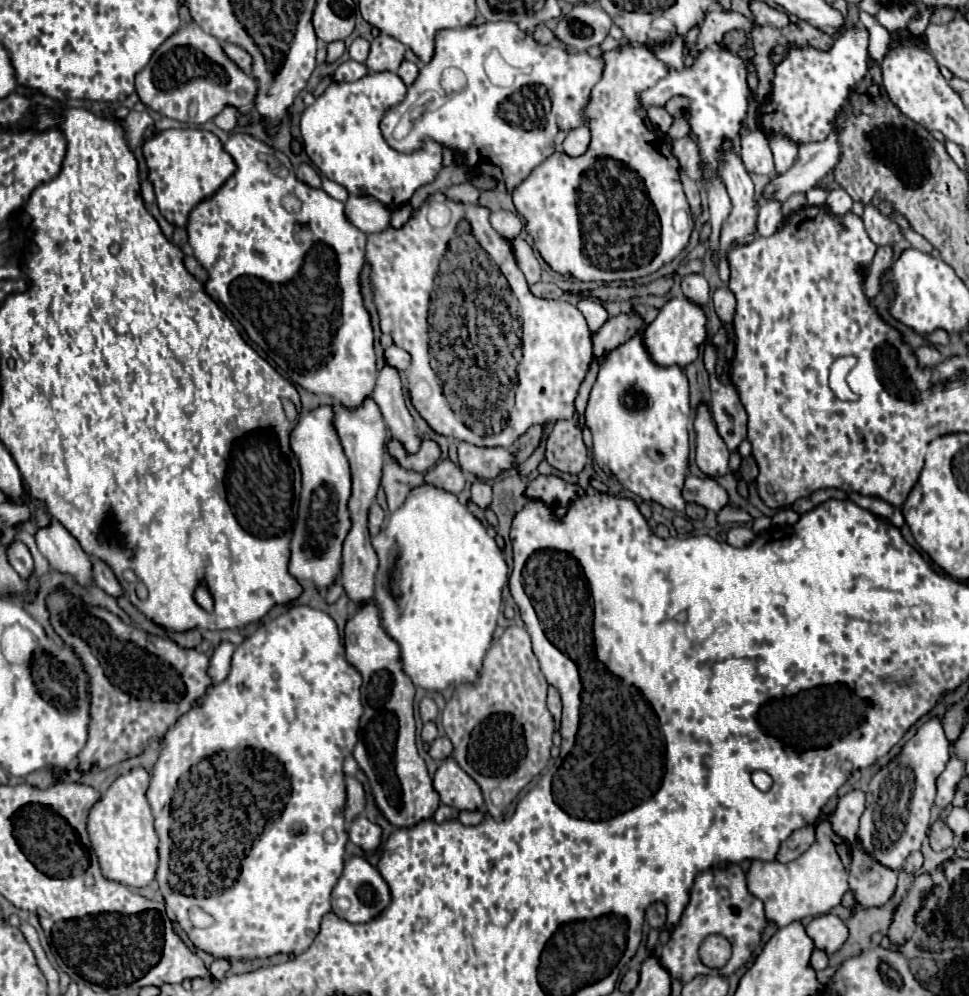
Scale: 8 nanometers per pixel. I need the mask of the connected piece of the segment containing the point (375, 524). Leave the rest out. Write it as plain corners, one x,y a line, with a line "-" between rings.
372,504
370,516
368,516
368,528
370,528
370,534
372,536
376,536
380,532
382,522
384,522
384,510
378,504

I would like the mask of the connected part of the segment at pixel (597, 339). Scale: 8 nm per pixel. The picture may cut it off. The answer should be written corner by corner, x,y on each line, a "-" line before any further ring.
626,312
618,316
610,316
606,324
592,334
594,344
594,356
598,362
604,362
604,358
624,342
628,342
632,336
636,336
644,326
644,318
638,312

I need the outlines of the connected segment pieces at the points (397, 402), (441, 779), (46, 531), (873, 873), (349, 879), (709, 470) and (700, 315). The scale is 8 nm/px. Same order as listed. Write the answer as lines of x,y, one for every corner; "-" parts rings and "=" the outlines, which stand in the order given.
384,366
378,374
374,388
374,402
380,408
380,414
386,422
386,428
392,438
400,440
408,452
416,452
420,448
420,436
416,424
404,404
400,374
394,366
=
446,758
436,774
434,788
440,800
456,810
480,810
484,806
480,786
458,766
454,758
=
52,518
52,522
44,528
36,528
36,546
42,556
50,562
52,568
60,572
68,572
76,578
78,584
90,586
90,556
82,552
80,544
70,536
70,532
=
856,840
848,882
858,906
882,906
896,890
896,872
874,860
=
352,856
344,864
344,872
332,892
332,912
348,922
370,922
388,908
390,900
392,900
390,888
386,884
386,880
380,876
380,872
376,868
372,868
364,858
=
706,404
698,406
696,420
694,420
698,444
696,444
696,464
702,470
702,474
710,478
720,478
728,472
728,448
724,440
718,436
718,430
714,428
710,420
710,410
=
672,298
664,308
660,308
656,320
650,322
648,328
642,332
642,342
654,364
684,368
698,358
698,348
708,336
706,326
708,316
702,308
698,308
686,298

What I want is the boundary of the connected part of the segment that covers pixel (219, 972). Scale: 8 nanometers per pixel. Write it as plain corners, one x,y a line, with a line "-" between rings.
214,960
210,966
208,966
208,972
212,976
212,980
222,980
224,974
228,972
230,968
230,962
228,960

